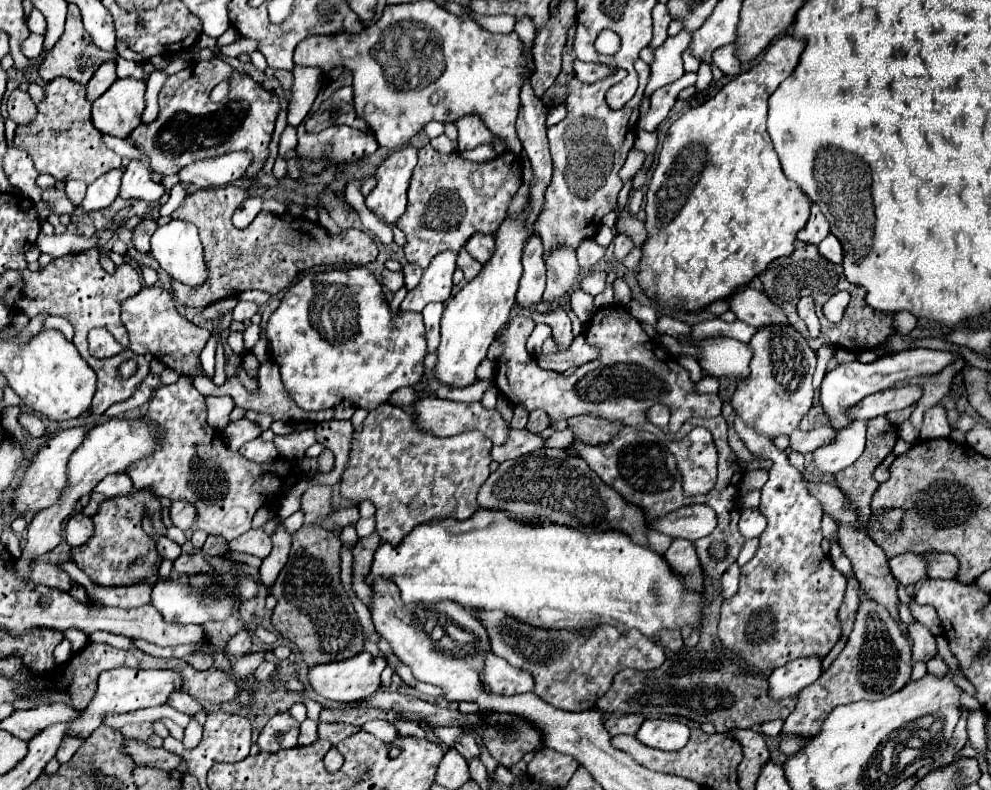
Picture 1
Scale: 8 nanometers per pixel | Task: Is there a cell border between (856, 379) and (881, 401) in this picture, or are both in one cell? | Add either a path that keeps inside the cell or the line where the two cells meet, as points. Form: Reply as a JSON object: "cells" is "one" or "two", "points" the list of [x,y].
{"cells":"two","points":[[853,421],[853,419],[849,419],[848,411],[850,408],[857,406],[870,394],[892,388]]}

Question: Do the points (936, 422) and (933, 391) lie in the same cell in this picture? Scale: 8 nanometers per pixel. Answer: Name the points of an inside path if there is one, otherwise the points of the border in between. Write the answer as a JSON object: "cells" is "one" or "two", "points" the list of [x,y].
{"cells":"two","points":[[919,430],[922,427],[925,411],[927,409],[930,409],[932,406],[936,406],[936,404],[940,403]]}

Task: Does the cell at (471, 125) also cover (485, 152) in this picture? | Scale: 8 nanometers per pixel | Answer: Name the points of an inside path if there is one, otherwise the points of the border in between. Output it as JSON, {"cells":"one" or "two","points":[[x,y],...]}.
{"cells":"two","points":[[461,153],[474,150],[474,148],[486,142],[492,142],[492,146],[497,154]]}

